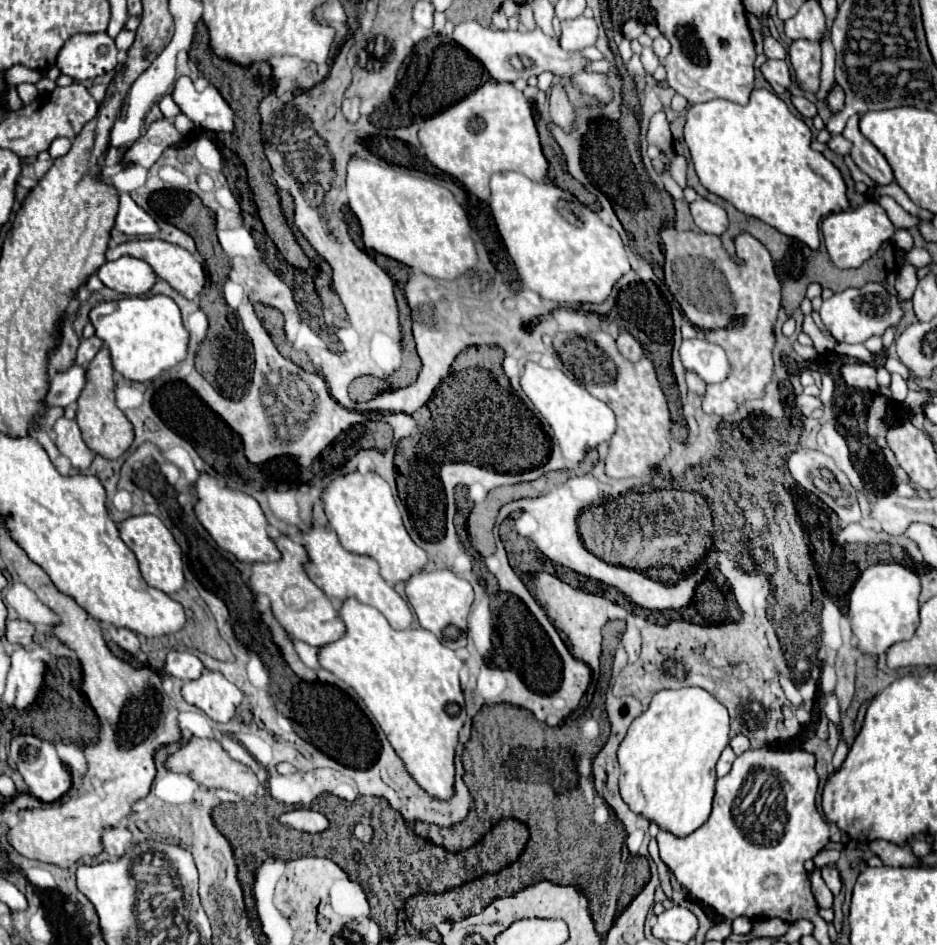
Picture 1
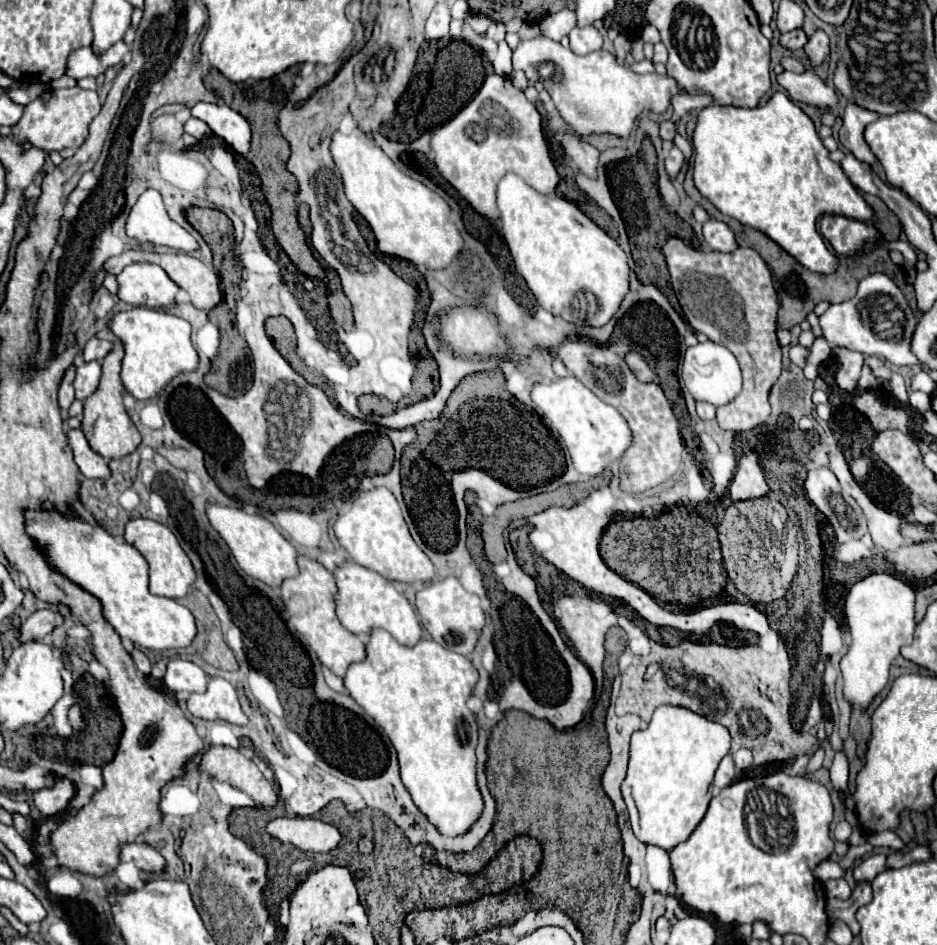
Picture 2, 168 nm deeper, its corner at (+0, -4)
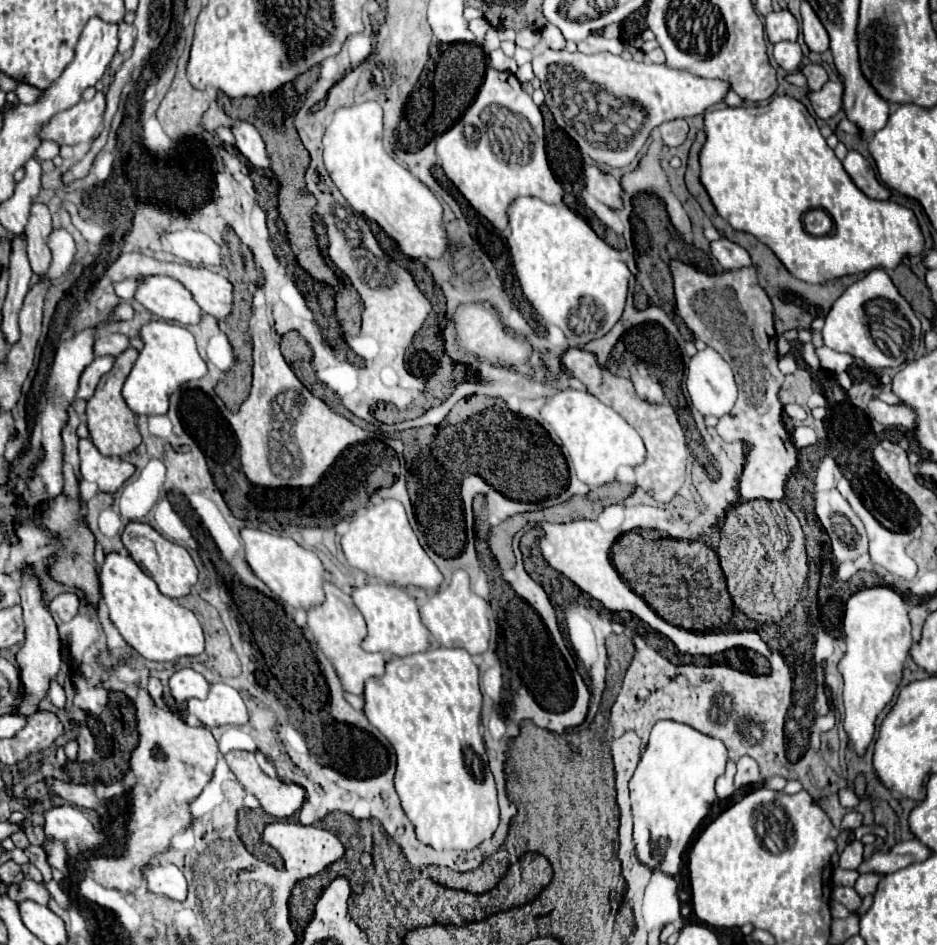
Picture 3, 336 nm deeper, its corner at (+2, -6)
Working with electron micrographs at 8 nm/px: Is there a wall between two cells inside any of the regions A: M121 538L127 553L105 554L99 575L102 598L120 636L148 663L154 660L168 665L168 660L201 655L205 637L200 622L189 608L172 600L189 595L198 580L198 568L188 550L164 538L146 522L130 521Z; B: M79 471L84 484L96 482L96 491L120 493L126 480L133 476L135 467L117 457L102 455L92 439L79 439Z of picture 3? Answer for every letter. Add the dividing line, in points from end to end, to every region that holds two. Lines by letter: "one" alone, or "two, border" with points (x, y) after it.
A: two, border (127, 552), (155, 583), (157, 589), (171, 598)
B: one

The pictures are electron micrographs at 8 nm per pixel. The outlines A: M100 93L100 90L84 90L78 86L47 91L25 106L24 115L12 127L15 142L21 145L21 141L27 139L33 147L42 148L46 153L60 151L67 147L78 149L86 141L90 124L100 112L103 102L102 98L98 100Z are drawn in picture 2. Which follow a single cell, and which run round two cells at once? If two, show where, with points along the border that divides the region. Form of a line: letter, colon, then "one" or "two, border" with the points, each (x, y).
A: one

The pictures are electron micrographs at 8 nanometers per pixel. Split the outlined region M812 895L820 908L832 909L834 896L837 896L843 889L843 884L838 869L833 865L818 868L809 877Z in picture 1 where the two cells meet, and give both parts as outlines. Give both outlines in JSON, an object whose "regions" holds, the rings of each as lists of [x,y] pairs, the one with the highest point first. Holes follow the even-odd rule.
{"regions":[[[[828,865],[825,867],[822,867],[822,879],[826,882],[826,886],[832,891],[831,893],[834,894],[834,896],[837,896],[838,893],[840,893],[841,889],[843,889],[843,884],[841,881],[841,878],[838,873],[838,869],[833,867],[833,865]]],[[[818,868],[810,875],[810,883],[812,889],[812,895],[815,897],[816,904],[820,908],[832,909],[834,894],[832,894],[831,890],[826,886],[826,882],[824,882],[822,877],[822,869]]]]}

